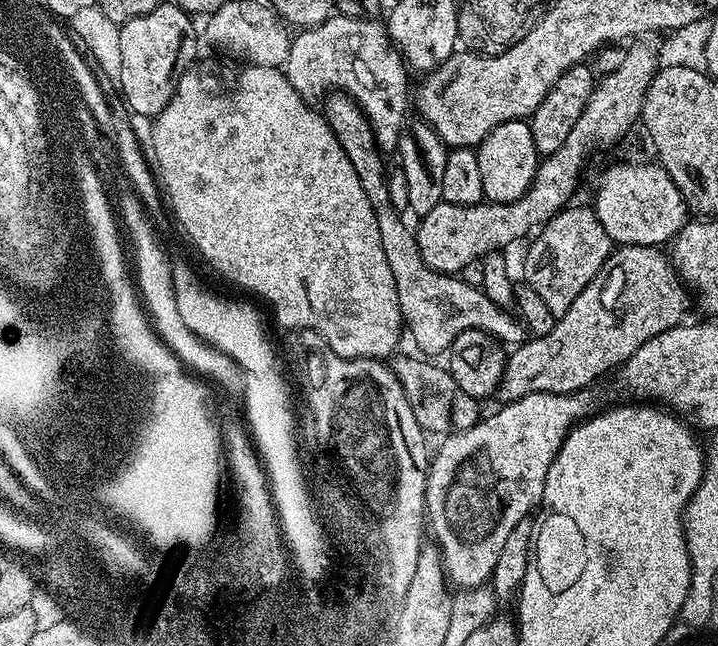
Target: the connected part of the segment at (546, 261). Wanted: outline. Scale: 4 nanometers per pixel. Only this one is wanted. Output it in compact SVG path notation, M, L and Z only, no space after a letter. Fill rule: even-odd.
M591 207L562 209L554 218L550 218L543 228L531 237L532 245L524 256L523 279L544 299L550 314L560 317L570 310L570 302L586 290L586 286L602 270L606 258L614 250L610 234L598 222Z

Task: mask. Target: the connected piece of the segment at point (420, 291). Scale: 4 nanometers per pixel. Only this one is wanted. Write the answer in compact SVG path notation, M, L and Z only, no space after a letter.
M334 92L323 104L322 115L338 138L339 145L349 158L354 172L358 174L366 198L374 207L382 250L385 251L386 262L394 276L395 290L398 291L399 310L405 329L407 333L410 332L418 348L416 350L428 358L445 355L452 347L454 338L468 329L482 329L506 346L522 344L527 339L528 331L517 317L512 318L507 309L491 302L482 288L470 286L463 277L434 271L422 258L413 227L402 220L401 211L390 200L383 155L376 146L372 127L356 101L347 93Z

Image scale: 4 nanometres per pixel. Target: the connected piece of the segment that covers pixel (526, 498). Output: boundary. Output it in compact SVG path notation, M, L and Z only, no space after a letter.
M591 391L535 392L526 398L501 403L493 416L485 415L470 430L445 435L440 449L433 451L428 465L428 481L424 495L426 528L444 559L449 585L471 590L487 585L492 571L509 537L510 530L539 505L544 496L544 474L558 454L571 428L593 415Z

